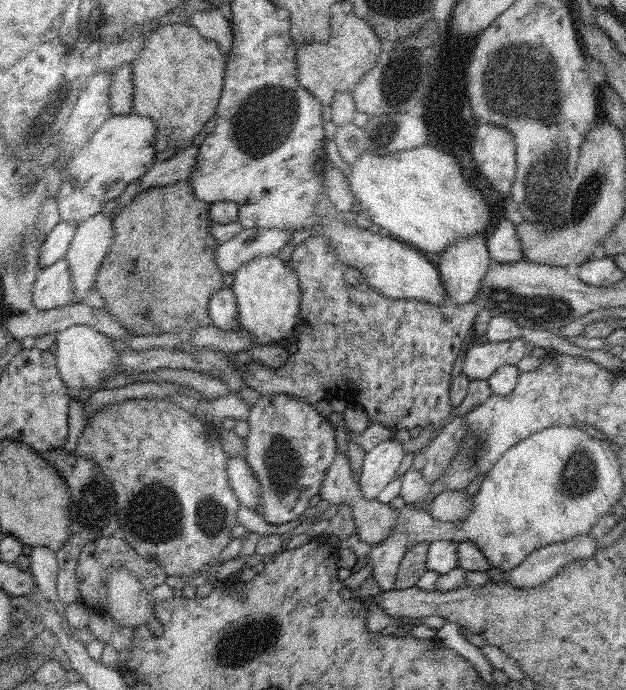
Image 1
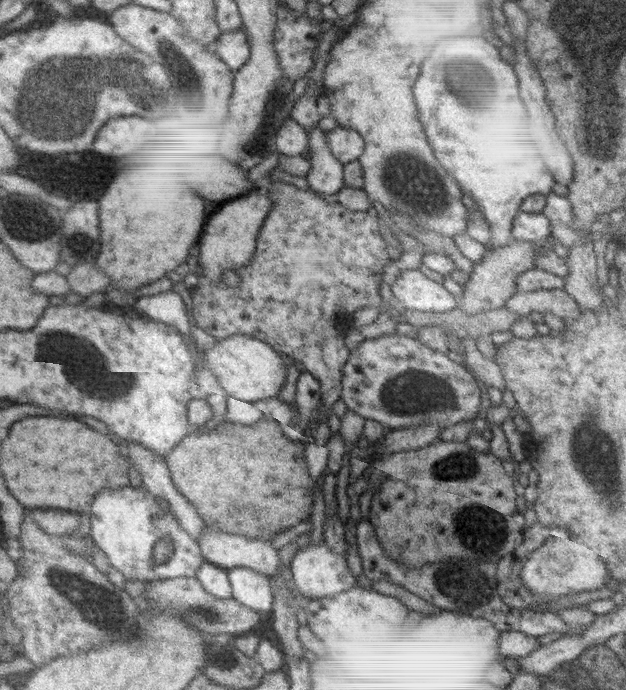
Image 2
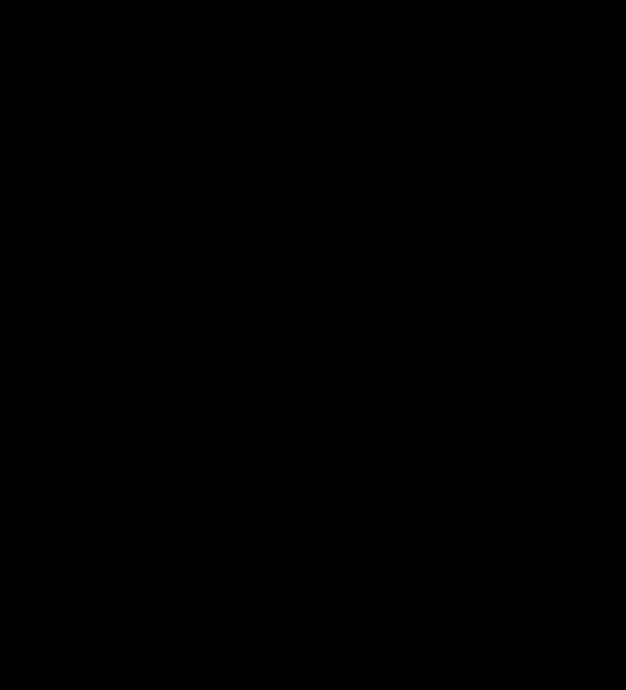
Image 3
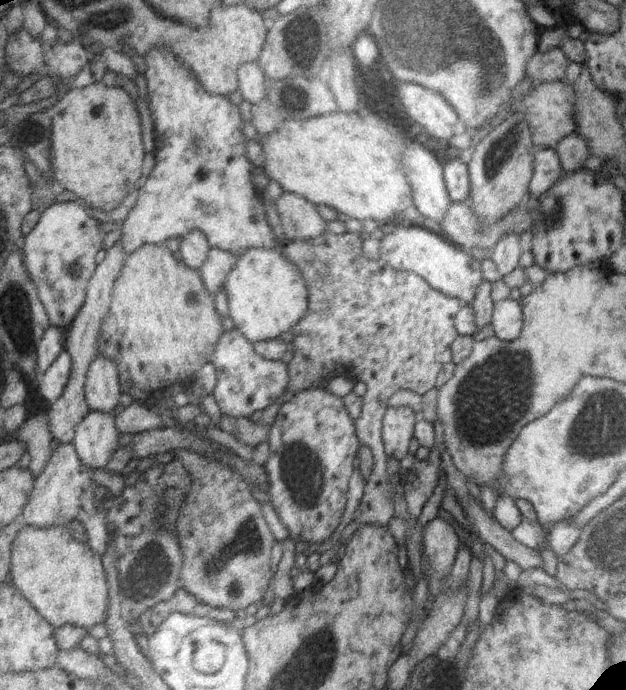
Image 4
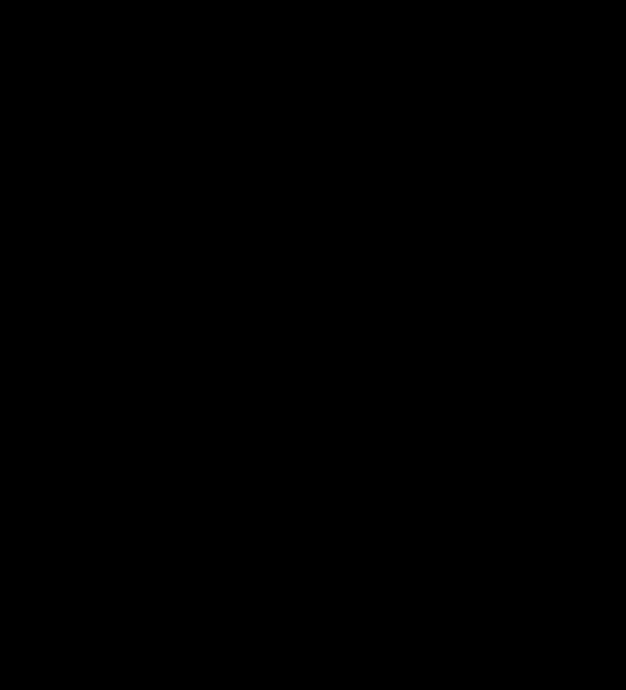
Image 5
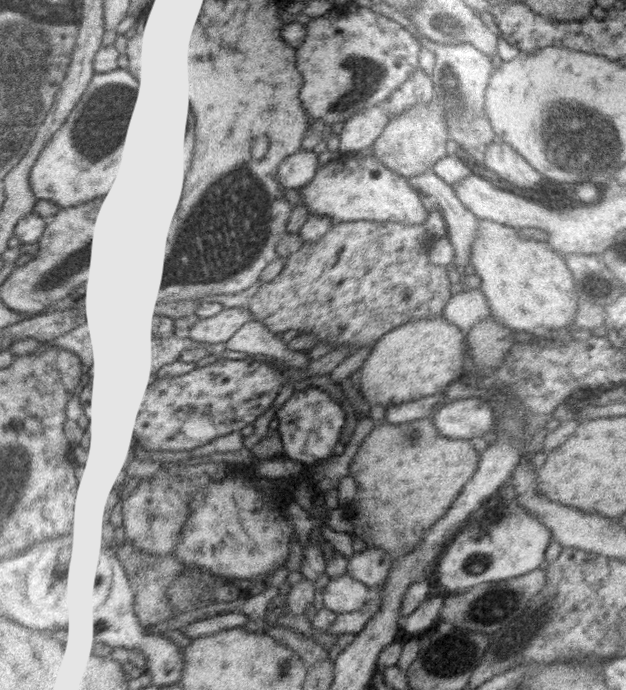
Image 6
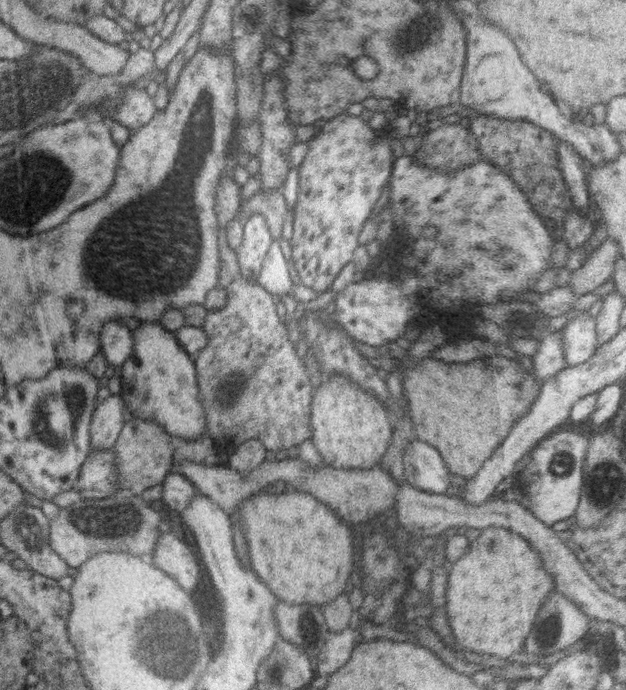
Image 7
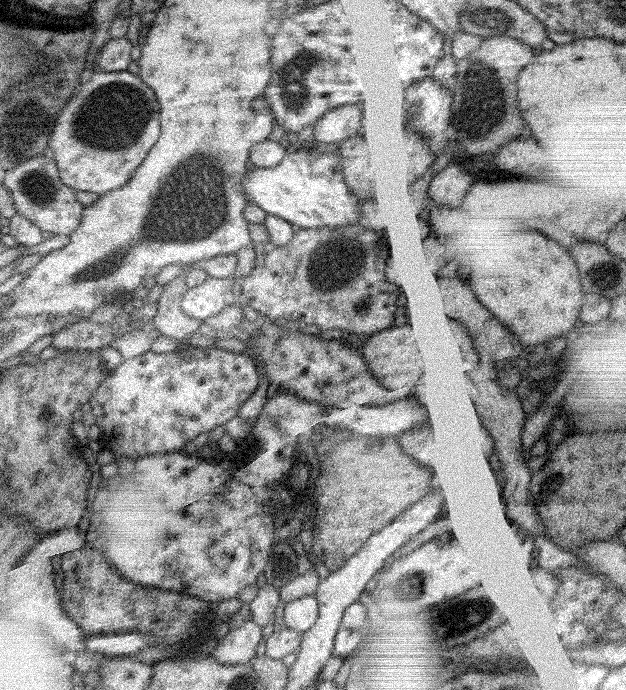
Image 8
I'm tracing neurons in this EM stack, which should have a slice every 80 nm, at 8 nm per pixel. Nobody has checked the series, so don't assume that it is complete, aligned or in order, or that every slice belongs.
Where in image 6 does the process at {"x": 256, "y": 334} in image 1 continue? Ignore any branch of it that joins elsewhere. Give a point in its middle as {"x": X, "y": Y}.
{"x": 414, "y": 359}

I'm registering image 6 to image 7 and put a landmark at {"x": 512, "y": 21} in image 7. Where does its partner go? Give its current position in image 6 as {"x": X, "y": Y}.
{"x": 2, "y": 626}

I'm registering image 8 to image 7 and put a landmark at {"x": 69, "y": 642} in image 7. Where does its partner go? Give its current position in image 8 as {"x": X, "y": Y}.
{"x": 607, "y": 28}

